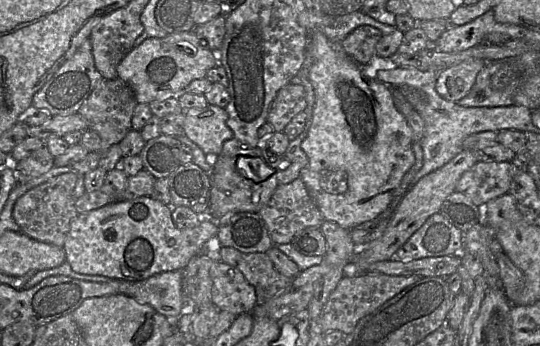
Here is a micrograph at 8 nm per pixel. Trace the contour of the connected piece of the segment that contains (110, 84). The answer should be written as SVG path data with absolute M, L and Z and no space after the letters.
M120 78L105 79L98 82L80 107L79 114L87 123L88 129L95 131L101 138L100 149L89 152L81 161L72 165L73 172L84 175L98 167L102 153L111 145L118 144L132 129L132 116L138 104L132 88Z

